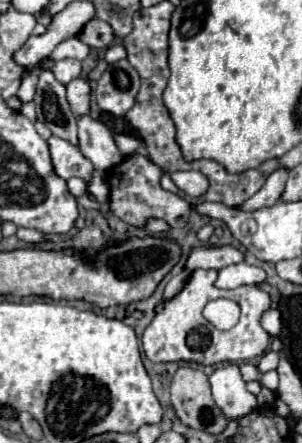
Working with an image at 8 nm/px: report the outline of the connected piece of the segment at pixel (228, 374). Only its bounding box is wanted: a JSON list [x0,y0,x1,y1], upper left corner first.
[210,364,256,418]

